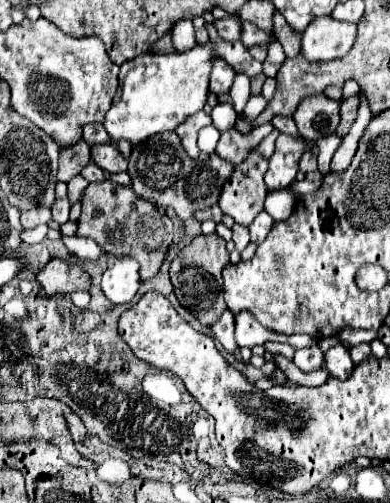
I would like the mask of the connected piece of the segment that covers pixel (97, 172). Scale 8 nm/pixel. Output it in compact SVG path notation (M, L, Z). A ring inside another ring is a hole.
M89 163L83 171L81 171L81 177L85 177L89 183L95 183L95 181L103 181L105 179L105 173L101 169L95 169L95 163Z

